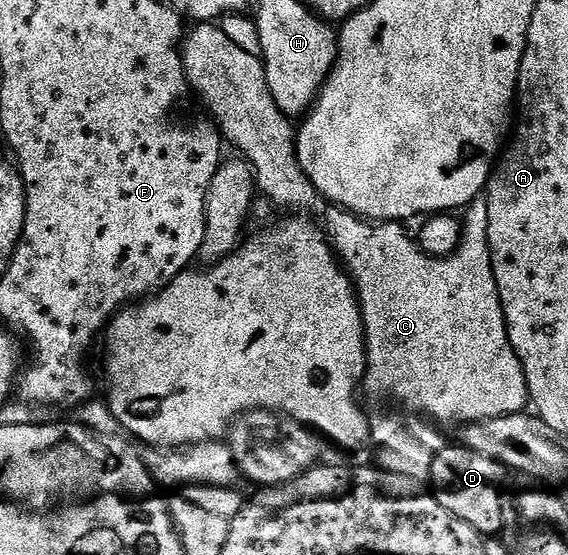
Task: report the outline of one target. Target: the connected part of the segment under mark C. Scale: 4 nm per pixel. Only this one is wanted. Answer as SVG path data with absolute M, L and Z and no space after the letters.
M198 24L193 27L194 31L185 35L184 41L180 47L182 55L182 67L186 73L186 81L189 89L194 90L200 97L206 101L208 109L214 113L213 121L220 127L220 133L227 143L235 142L238 145L237 153L245 161L249 162L254 169L254 185L257 193L262 194L275 207L292 206L293 211L305 212L320 227L323 234L326 235L326 241L334 248L345 271L350 275L350 281L353 282L355 290L358 292L358 307L362 310L362 323L366 329L366 376L364 379L365 389L370 389L372 393L379 394L382 398L391 398L394 402L403 402L410 410L419 410L422 414L431 414L434 418L439 418L442 422L458 422L465 424L468 422L483 422L496 416L505 414L520 414L527 409L530 393L528 384L524 376L524 368L508 340L508 328L504 320L504 308L498 295L498 285L496 276L492 272L492 255L490 255L490 245L488 244L488 204L485 197L479 196L465 207L464 221L462 222L462 240L458 243L458 249L453 254L445 256L435 256L427 254L417 241L414 242L406 235L406 226L401 222L371 222L365 218L359 218L352 211L344 209L343 206L335 206L326 201L324 195L317 190L308 180L308 176L298 167L298 139L296 137L296 126L284 112L277 107L272 98L272 92L268 88L268 79L265 76L265 64L261 57L252 52L243 52L233 40L228 40L224 36L221 25L218 24Z

